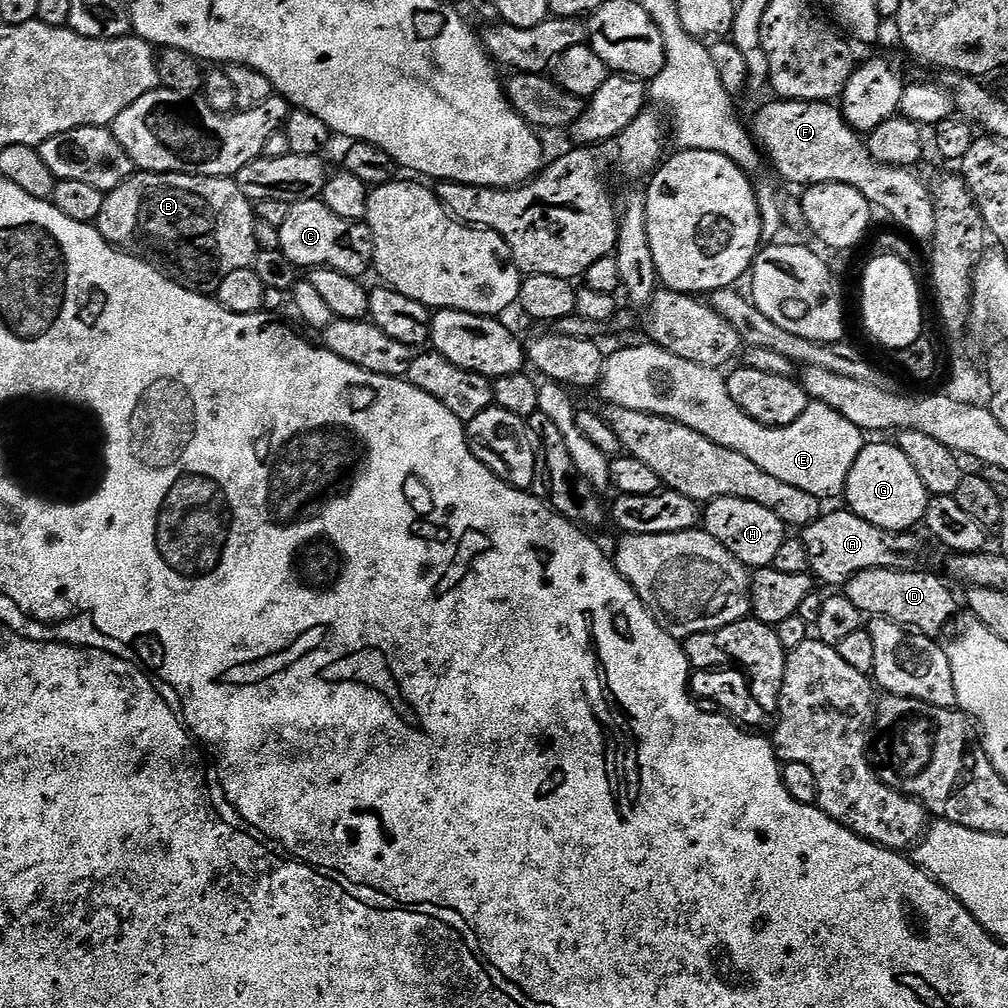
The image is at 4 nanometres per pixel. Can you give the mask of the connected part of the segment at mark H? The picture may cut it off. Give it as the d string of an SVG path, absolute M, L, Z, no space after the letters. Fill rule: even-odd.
M732 496L718 497L703 505L702 528L722 542L722 546L726 546L726 550L730 550L730 554L734 554L734 558L738 558L738 562L742 562L749 570L771 568L778 549L786 539L785 524L774 510L768 510L746 498Z

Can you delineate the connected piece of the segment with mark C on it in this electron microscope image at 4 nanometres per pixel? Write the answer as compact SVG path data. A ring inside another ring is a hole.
M320 198L291 205L286 214L286 222L282 222L278 229L278 236L285 258L303 270L329 268L347 276L364 278L373 267L372 232L367 223L338 218L338 214L327 208Z

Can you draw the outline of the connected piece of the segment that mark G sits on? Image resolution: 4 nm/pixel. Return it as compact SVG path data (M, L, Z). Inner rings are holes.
M865 443L858 454L854 466L848 475L848 484L843 495L848 496L847 507L866 522L884 529L886 532L906 532L915 529L924 519L924 511L930 499L930 493L918 478L918 470L910 466L910 458L902 454L895 443Z

